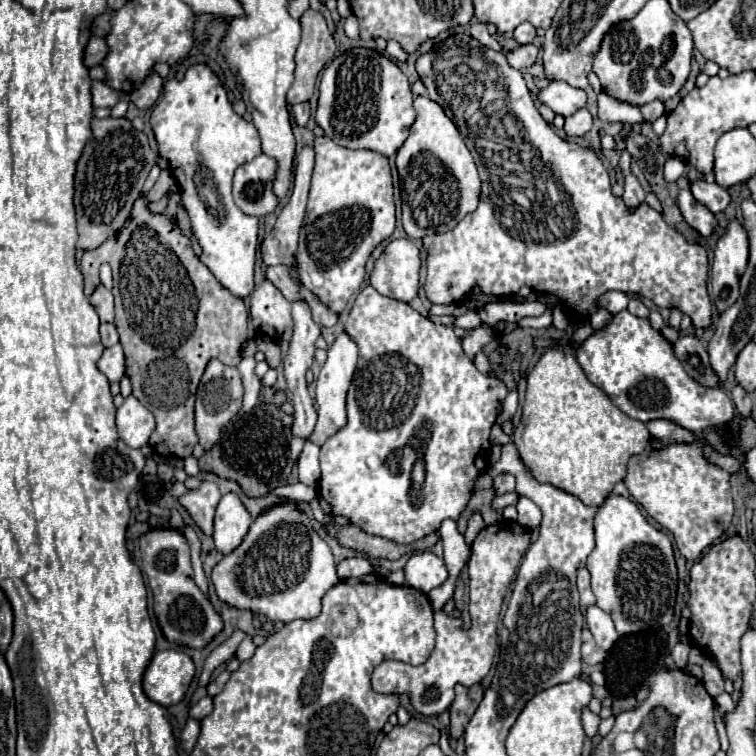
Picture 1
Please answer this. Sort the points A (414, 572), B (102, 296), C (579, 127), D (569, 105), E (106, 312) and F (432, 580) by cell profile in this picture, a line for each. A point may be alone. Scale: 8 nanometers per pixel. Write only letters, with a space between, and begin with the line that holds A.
A F
B E
C
D

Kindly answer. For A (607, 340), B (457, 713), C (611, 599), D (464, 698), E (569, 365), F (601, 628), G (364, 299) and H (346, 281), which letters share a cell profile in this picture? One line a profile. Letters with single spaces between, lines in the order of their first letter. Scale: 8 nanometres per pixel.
A
B D
C
E
F
G
H

